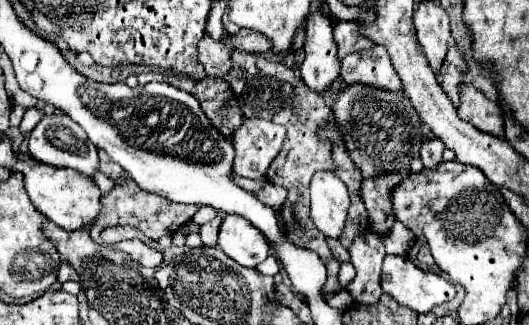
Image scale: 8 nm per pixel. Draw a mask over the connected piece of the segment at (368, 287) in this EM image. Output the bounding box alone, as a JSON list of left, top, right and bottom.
[345,224,385,304]

